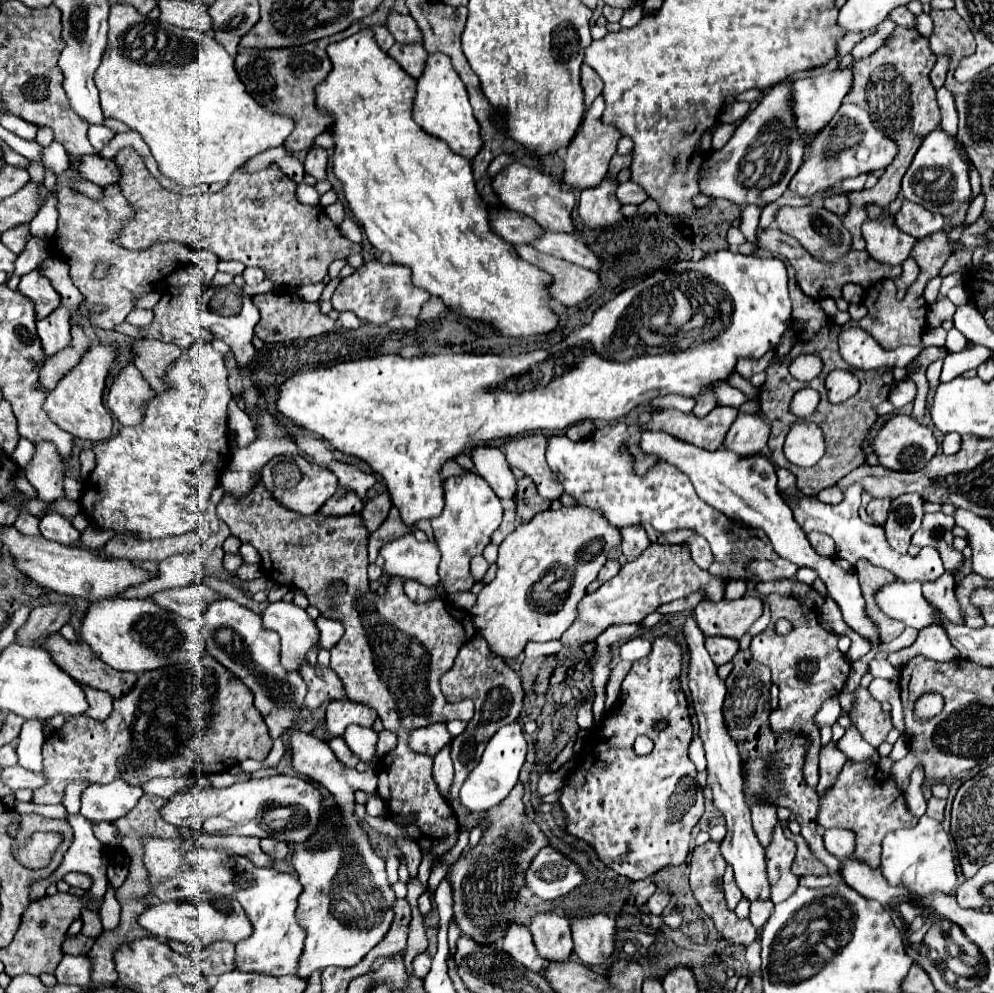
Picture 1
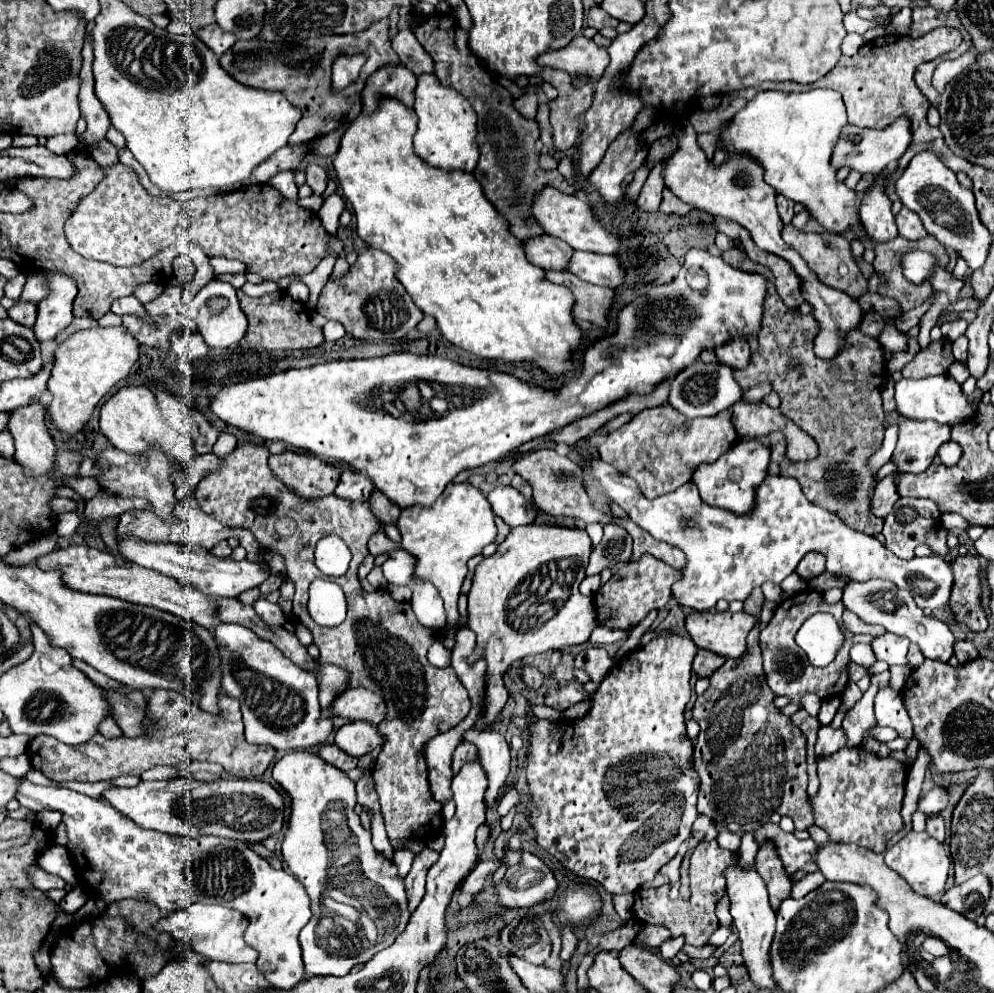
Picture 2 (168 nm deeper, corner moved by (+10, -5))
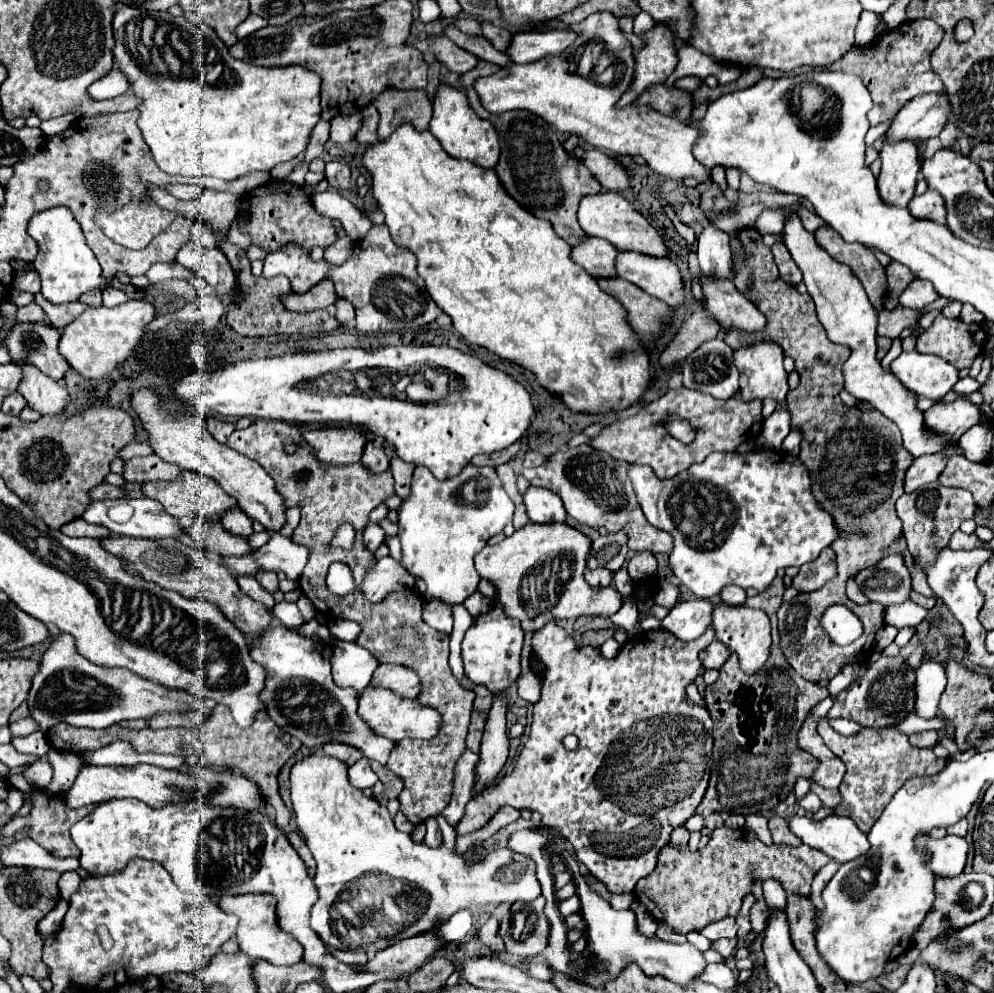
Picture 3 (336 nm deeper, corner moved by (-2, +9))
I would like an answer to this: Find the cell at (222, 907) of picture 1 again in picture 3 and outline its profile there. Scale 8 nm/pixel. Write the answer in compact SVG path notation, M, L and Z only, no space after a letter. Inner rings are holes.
M234 895L234 897L220 897L218 907L226 913L236 915L238 921L238 929L236 929L236 943L240 947L242 953L246 953L252 959L266 959L272 961L274 965L294 965L302 959L302 949L300 943L282 933L276 925L276 899L272 895Z

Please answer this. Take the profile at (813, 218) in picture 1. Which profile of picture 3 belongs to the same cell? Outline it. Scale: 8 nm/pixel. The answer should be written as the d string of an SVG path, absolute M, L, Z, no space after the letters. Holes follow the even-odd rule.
M822 225L816 229L814 239L820 247L826 249L826 253L852 267L852 273L862 281L872 305L880 311L882 309L882 297L886 295L886 275L880 261L874 257L872 249L858 245L858 243L846 243L830 225Z

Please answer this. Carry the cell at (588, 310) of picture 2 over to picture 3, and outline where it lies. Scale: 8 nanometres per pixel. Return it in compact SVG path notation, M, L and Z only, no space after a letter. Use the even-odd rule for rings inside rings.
M602 277L596 281L602 291L606 291L622 303L622 307L626 309L626 321L632 329L636 329L638 335L662 333L662 321L666 321L672 315L670 307L664 301L644 293L640 287L618 277Z

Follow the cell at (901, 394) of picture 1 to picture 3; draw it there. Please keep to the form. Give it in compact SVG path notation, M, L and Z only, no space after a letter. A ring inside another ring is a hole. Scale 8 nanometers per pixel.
M902 353L890 365L892 373L912 393L926 399L942 399L958 381L958 369L936 355Z

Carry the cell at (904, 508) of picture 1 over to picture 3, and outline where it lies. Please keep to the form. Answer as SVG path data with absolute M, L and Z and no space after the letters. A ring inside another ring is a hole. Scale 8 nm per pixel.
M932 483L920 487L908 495L902 495L896 501L896 513L902 519L904 537L908 541L908 551L922 565L928 565L932 557L936 557L936 549L944 549L954 531L958 531L964 519L972 519L976 511L976 503L966 489L960 487L944 487L940 483Z

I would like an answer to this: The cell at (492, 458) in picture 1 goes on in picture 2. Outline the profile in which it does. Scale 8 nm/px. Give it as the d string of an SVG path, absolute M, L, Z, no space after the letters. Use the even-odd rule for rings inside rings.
M496 485L488 493L488 501L490 501L494 513L498 517L502 517L502 521L508 523L510 527L530 525L530 523L534 523L534 519L538 515L534 505L528 499L524 499L514 487Z

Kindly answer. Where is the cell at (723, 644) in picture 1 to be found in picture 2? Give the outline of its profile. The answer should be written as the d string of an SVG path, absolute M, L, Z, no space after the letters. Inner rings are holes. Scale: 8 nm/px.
M698 649L694 661L692 661L692 671L698 675L698 677L710 677L718 667L724 665L724 657L712 653L712 651L706 651L706 649Z

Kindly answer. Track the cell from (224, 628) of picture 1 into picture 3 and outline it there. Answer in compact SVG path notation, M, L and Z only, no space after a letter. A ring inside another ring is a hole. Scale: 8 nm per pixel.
M282 625L268 627L254 641L250 641L250 657L266 671L260 701L264 703L268 717L286 733L298 737L306 747L324 745L328 741L348 743L362 749L364 757L386 765L388 755L394 749L394 741L374 735L368 731L368 725L360 721L356 715L358 695L354 689L340 689L332 681L330 655L332 645L314 643Z

